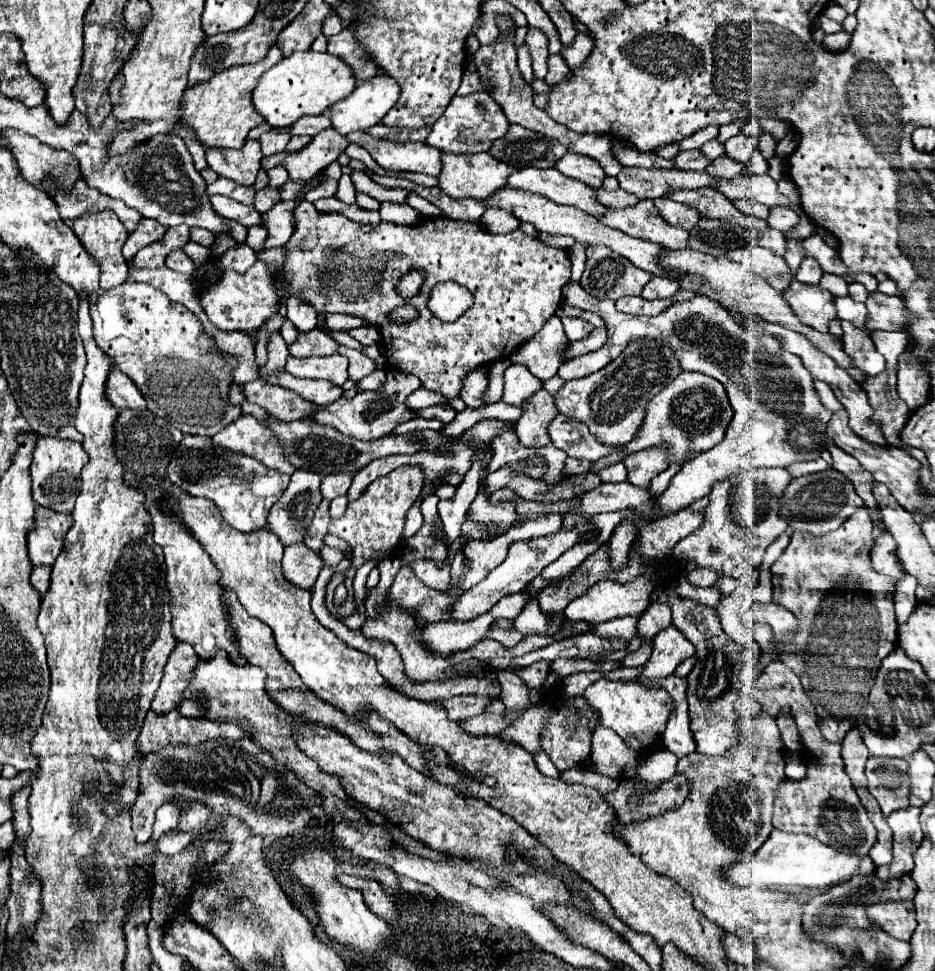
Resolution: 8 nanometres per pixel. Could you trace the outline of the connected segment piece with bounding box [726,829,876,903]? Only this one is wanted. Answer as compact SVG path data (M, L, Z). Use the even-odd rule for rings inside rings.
M778 829L770 833L768 841L760 847L760 851L752 859L734 863L726 869L726 877L736 885L776 887L788 893L798 893L800 903L808 903L814 895L824 893L830 885L842 883L852 875L874 875L874 873L876 873L876 865L868 855L864 857L848 855L820 843L816 837L788 835Z

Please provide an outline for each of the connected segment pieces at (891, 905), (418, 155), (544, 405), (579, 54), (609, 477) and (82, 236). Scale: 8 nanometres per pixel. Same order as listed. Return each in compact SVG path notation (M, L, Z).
M880 901L866 905L866 915L900 941L910 941L916 929L916 911L912 901Z
M360 131L348 135L348 139L362 145L386 171L414 171L436 177L442 169L440 151L426 143L392 143Z
M540 389L524 403L526 403L524 413L516 423L516 433L520 437L520 443L526 447L548 445L550 439L546 437L546 427L548 427L546 423L550 423L556 417L552 395Z
M576 31L574 41L568 47L562 45L560 55L568 63L568 67L580 67L584 63L584 59L590 55L590 51L592 51L592 39L588 35L584 35L582 31Z
M612 463L612 465L604 467L604 469L600 469L598 475L600 475L602 481L608 481L608 483L620 483L620 481L626 481L628 471L626 471L626 467L624 467L622 463Z
M112 211L82 215L80 219L66 221L66 225L72 227L76 237L84 245L84 249L88 249L88 253L92 253L92 257L96 259L96 263L100 267L100 287L102 289L112 289L112 287L128 281L128 263L122 255L122 245L124 245L128 233L124 229L124 225L120 223L120 219Z

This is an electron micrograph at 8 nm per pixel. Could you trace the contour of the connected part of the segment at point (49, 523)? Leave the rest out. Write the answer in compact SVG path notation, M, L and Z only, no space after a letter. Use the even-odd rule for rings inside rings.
M46 507L36 509L34 529L28 535L28 553L34 565L52 567L64 545L64 533L72 525L70 513L56 513Z

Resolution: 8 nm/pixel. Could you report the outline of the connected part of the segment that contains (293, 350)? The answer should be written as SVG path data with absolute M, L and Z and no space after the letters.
M320 329L308 333L298 333L296 341L290 345L290 355L294 357L316 357L338 353L338 343Z

